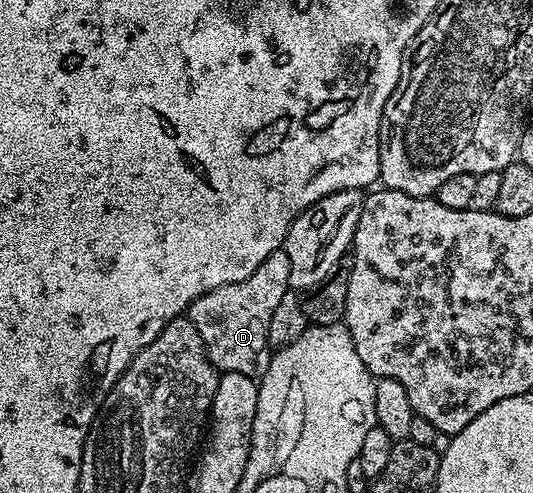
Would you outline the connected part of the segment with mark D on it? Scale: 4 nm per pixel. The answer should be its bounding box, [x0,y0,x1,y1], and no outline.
[187,249,291,377]

